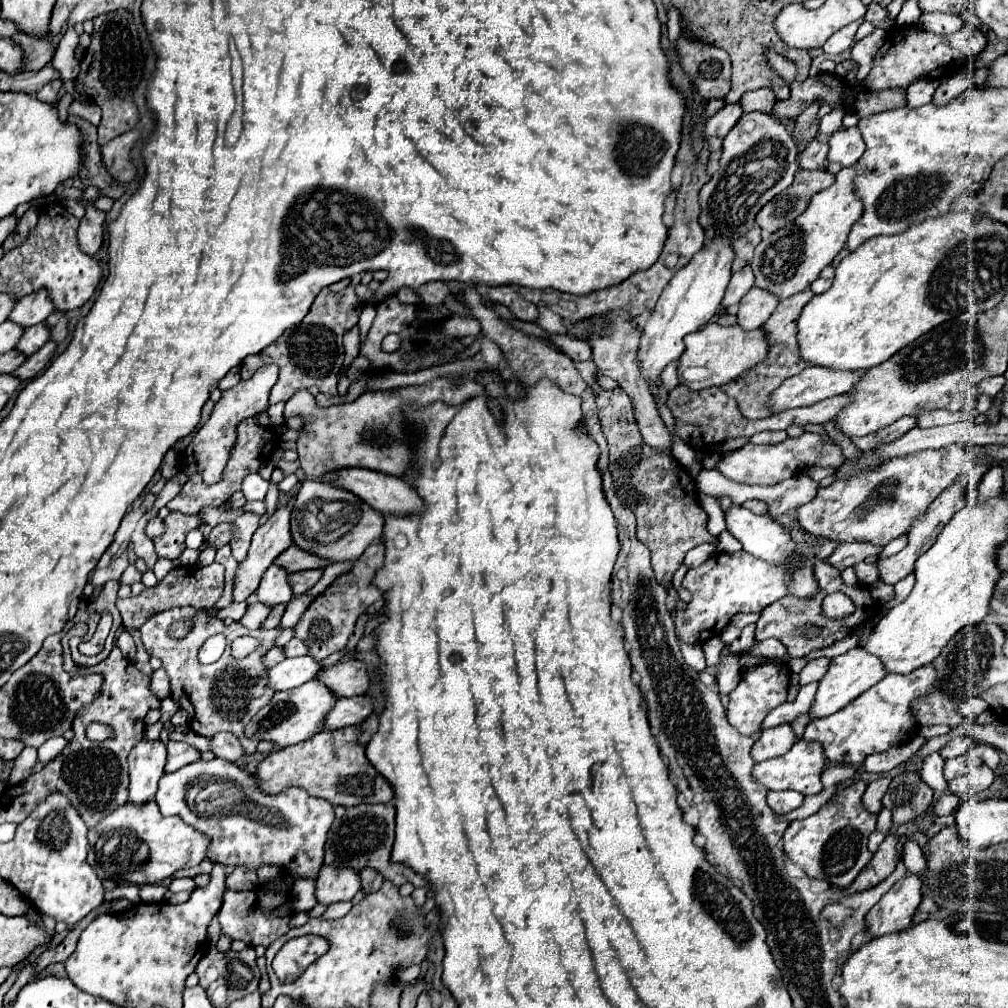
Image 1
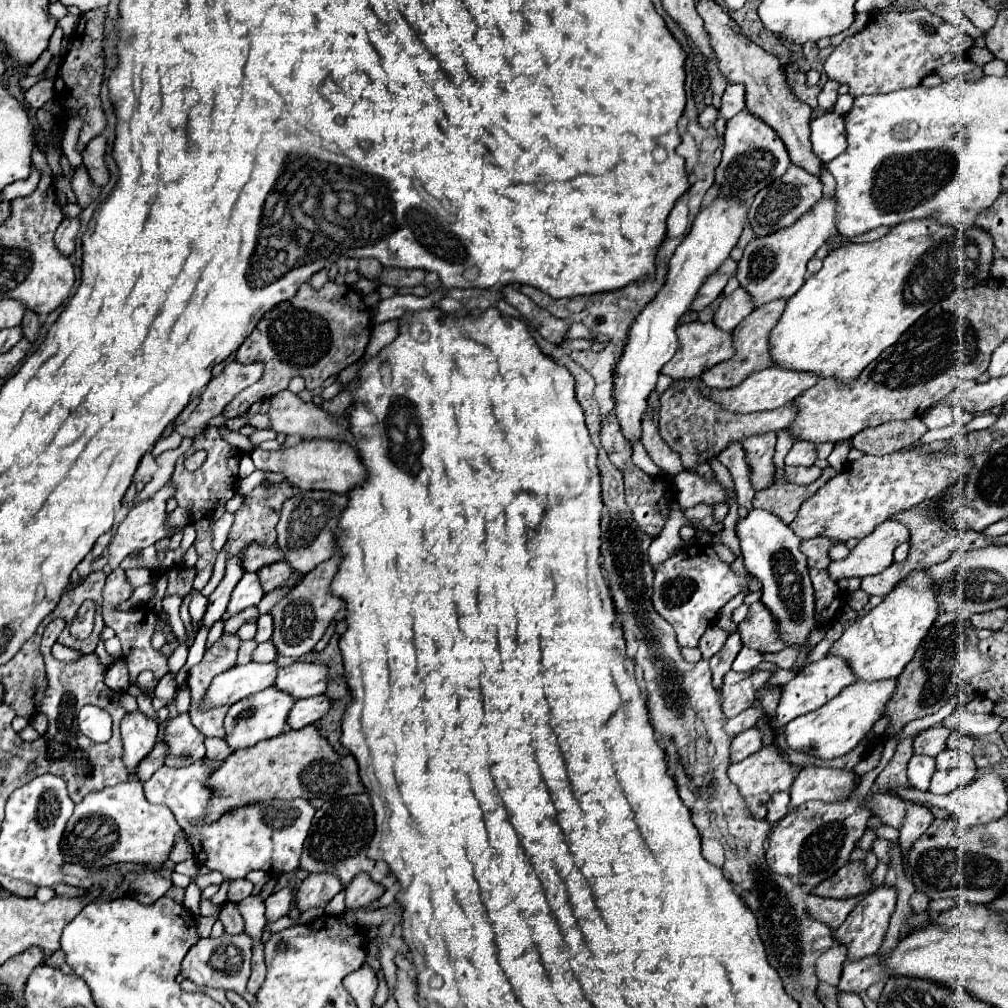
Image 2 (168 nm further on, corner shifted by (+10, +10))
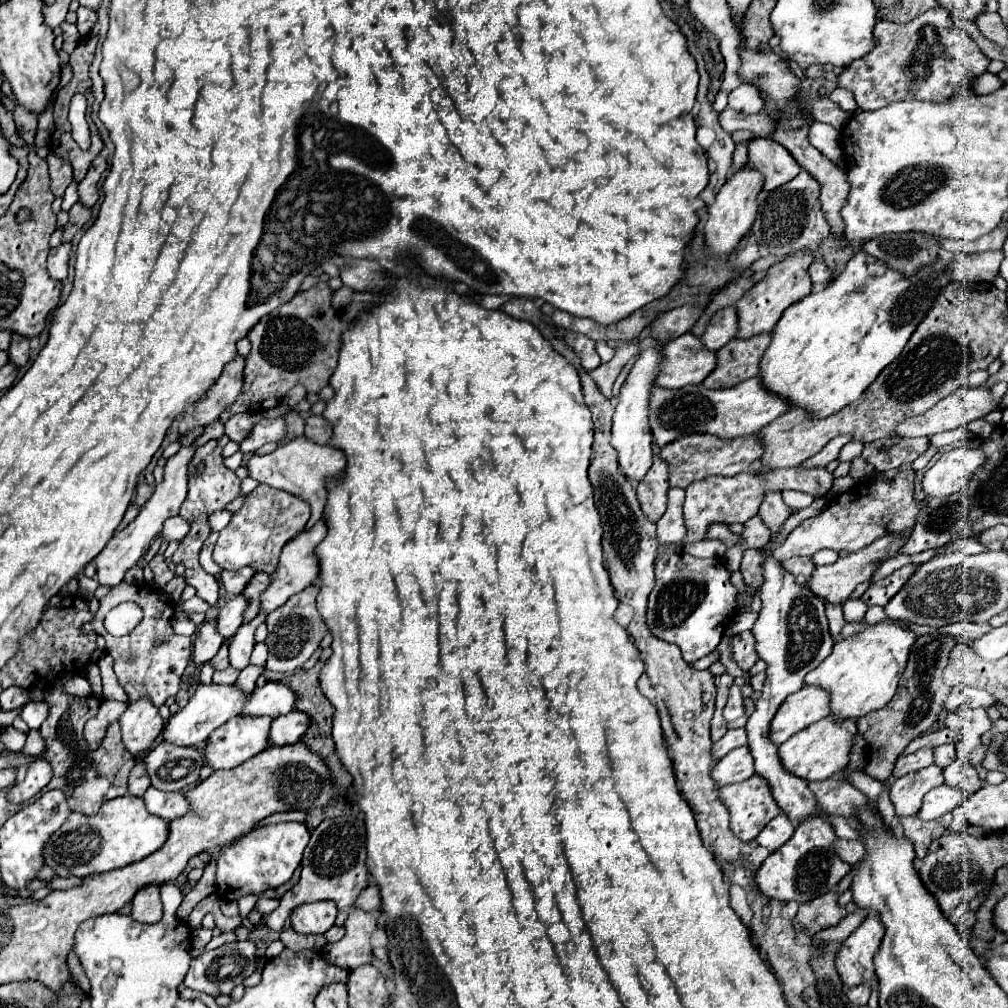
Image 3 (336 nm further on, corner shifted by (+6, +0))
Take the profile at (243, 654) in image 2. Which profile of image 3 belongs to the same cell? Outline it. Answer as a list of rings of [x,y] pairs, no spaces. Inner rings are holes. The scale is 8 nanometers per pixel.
[[[227,668],[227,670],[221,670],[221,672],[215,672],[213,674],[213,682],[215,684],[233,684],[235,680],[237,680],[237,676],[239,676],[239,670],[235,670],[235,668]]]

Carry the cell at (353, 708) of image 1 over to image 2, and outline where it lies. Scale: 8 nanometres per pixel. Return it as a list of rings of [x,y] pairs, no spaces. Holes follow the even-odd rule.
[[[325,694],[303,698],[293,706],[293,710],[289,714],[289,726],[293,730],[297,730],[297,728],[303,728],[309,724],[317,724],[319,718],[323,718],[327,714],[327,710],[331,710],[331,700]]]

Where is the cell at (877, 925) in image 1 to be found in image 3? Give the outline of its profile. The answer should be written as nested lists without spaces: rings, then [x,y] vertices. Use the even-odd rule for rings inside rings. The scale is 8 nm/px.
[[[867,916],[863,924],[841,944],[837,954],[837,972],[847,988],[869,982],[875,976],[873,956],[883,940],[885,928],[879,918]]]

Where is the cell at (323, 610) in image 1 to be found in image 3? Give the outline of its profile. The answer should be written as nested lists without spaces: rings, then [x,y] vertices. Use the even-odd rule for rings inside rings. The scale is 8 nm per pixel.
[[[309,586],[303,592],[291,596],[285,606],[277,608],[275,612],[271,612],[267,616],[267,620],[265,620],[267,630],[269,630],[269,634],[265,638],[265,644],[267,644],[267,650],[269,650],[269,658],[267,658],[267,664],[265,664],[267,670],[273,670],[273,672],[295,672],[319,648],[319,642],[327,634],[327,626],[321,620],[319,612],[317,612],[317,606],[315,606],[317,592],[319,592],[317,586]]]

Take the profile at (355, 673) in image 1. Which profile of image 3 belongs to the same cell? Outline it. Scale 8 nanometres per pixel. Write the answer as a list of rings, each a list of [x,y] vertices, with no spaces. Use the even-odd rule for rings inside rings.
[[[267,682],[255,688],[241,716],[271,716],[277,718],[295,708],[295,692],[281,682]]]

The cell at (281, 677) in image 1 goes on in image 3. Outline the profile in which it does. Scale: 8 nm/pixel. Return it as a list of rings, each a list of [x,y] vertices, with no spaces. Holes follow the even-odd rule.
[[[199,684],[199,688],[193,692],[193,696],[189,698],[187,706],[181,708],[177,714],[171,714],[163,732],[161,732],[161,740],[175,744],[175,746],[197,746],[201,744],[215,728],[219,728],[225,720],[239,716],[243,704],[247,702],[249,696],[245,696],[241,690],[237,690],[235,686],[219,686],[219,684],[209,684],[203,686]]]

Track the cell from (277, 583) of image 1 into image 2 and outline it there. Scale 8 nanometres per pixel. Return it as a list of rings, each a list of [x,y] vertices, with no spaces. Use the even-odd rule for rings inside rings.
[[[245,572],[243,578],[239,580],[239,584],[235,586],[233,594],[231,594],[231,600],[229,600],[229,606],[227,610],[233,614],[249,608],[249,606],[257,606],[263,598],[263,588],[259,586],[259,578],[257,578],[257,572]]]

